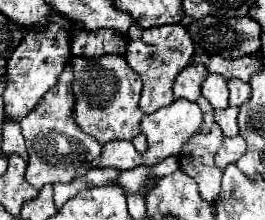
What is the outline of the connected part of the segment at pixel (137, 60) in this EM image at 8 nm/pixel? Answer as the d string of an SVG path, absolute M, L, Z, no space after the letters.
M183 25L153 27L149 31L143 31L143 35L139 39L129 39L125 61L129 63L129 67L143 81L139 107L145 115L173 103L173 83L177 79L177 73L181 73L181 69L185 65L189 65L189 59L193 57L193 51L195 51L193 39L191 39L191 35L187 33L187 29Z

